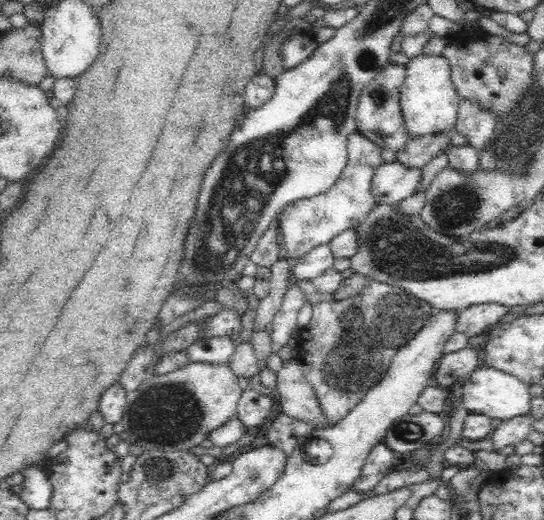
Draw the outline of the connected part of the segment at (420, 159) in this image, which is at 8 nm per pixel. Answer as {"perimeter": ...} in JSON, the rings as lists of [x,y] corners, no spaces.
{"perimeter":[[[455,127],[453,129],[453,132],[435,134],[431,133],[428,135],[415,137],[411,139],[409,145],[405,147],[405,149],[397,151],[397,162],[409,168],[420,169],[430,163],[430,161],[432,161],[435,157],[453,147],[453,145],[451,144],[451,140],[453,139],[454,134],[457,134],[457,130],[455,130]]]}

